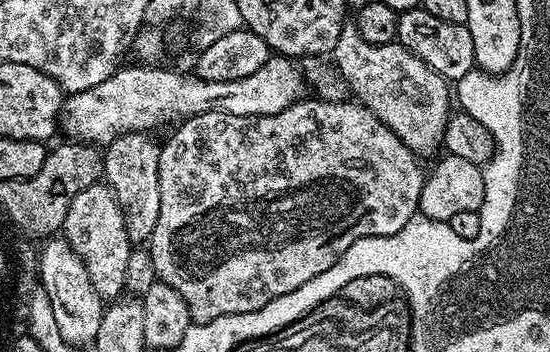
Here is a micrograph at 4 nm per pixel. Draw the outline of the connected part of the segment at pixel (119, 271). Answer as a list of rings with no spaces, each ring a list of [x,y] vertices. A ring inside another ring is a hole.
[[[96,182],[81,190],[81,194],[69,202],[69,214],[65,214],[61,236],[69,242],[69,246],[73,246],[81,262],[85,262],[85,270],[89,270],[89,282],[93,282],[93,290],[97,290],[104,301],[111,302],[124,295],[125,266],[128,265],[133,245],[125,234],[121,206],[106,183]]]

